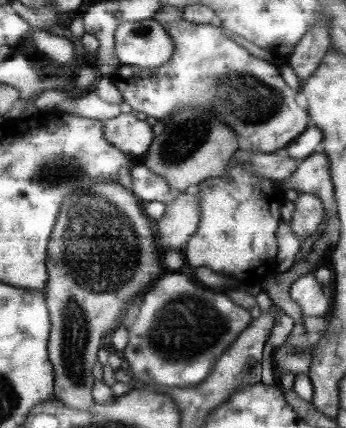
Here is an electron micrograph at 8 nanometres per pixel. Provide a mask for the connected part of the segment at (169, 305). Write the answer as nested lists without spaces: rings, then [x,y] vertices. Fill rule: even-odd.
[[[182,274],[162,276],[143,301],[135,322],[127,328],[129,343],[124,358],[136,380],[166,387],[193,387],[216,366],[216,358],[230,348],[251,323],[255,313],[238,305],[225,292],[208,292]]]

